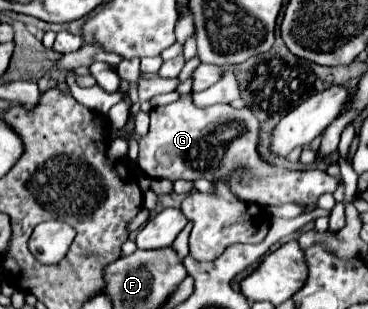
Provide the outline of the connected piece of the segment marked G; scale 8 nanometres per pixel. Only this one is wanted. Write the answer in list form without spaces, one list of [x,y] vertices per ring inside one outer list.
[[[183,94],[177,102],[167,104],[167,106],[157,106],[151,110],[151,128],[145,136],[141,136],[139,142],[139,156],[137,156],[137,166],[141,168],[143,174],[147,174],[149,178],[167,178],[167,180],[197,180],[197,178],[205,178],[205,180],[219,180],[225,178],[237,170],[245,170],[241,172],[241,178],[235,178],[233,184],[233,192],[239,198],[257,202],[261,206],[277,206],[277,204],[285,204],[285,202],[301,202],[307,204],[307,212],[313,210],[315,200],[325,194],[325,192],[335,192],[339,186],[339,180],[329,176],[327,172],[313,168],[313,170],[289,170],[289,168],[279,168],[275,164],[269,164],[261,158],[257,146],[259,146],[259,130],[261,124],[257,122],[257,118],[253,116],[251,110],[243,108],[237,110],[231,104],[215,104],[209,108],[197,108],[191,100],[189,94]]]

